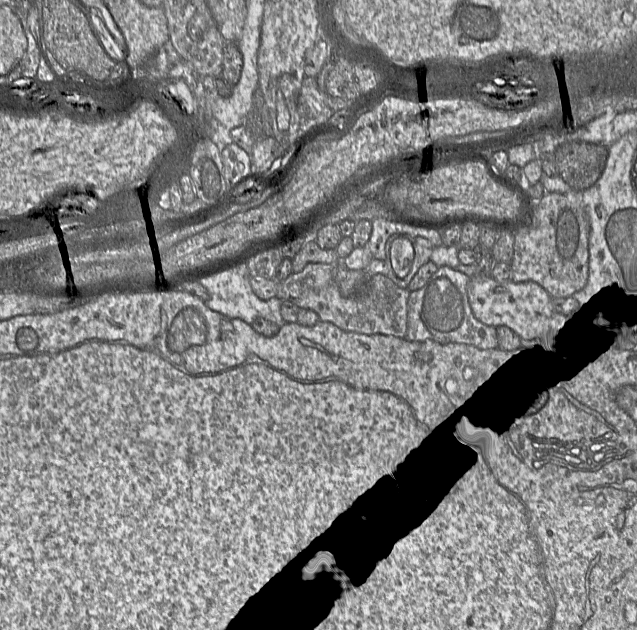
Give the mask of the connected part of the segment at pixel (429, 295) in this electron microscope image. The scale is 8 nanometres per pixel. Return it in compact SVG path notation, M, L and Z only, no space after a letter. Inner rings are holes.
M448 266L439 267L419 290L410 292L408 299L408 341L432 340L440 344L461 343L482 350L498 345L496 327L480 322L473 314L467 295L471 278Z

